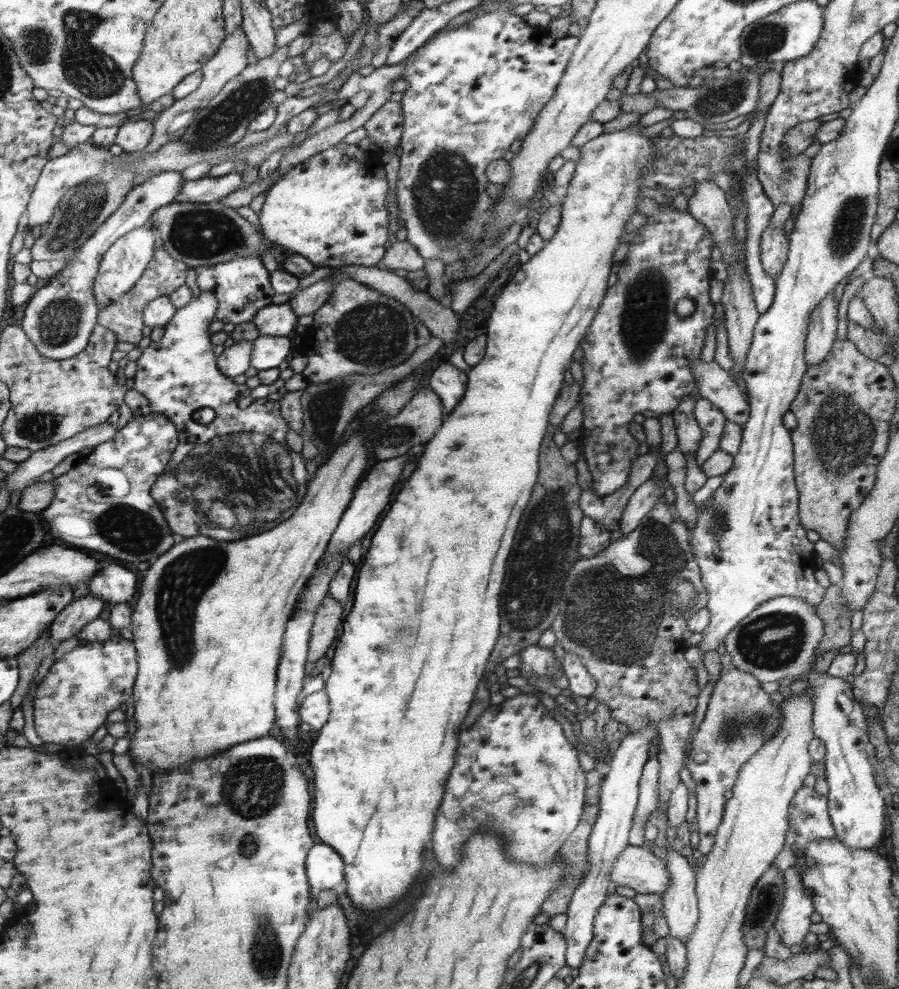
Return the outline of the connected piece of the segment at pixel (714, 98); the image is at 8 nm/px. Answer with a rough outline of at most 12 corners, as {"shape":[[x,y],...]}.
{"shape":[[743,66],[700,86],[620,99],[621,112],[662,106],[702,125],[756,108],[762,66]]}

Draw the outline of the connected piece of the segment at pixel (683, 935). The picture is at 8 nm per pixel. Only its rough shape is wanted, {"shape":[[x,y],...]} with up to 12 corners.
{"shape":[[668,846],[662,896],[670,937],[686,944],[700,919],[697,869]]}

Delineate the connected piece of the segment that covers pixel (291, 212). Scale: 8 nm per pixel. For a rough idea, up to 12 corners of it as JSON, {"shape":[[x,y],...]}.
{"shape":[[336,143],[288,169],[261,232],[316,268],[376,267],[377,151]]}

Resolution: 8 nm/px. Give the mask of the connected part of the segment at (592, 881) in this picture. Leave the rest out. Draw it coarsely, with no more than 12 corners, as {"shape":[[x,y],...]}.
{"shape":[[655,726],[624,735],[608,764],[586,878],[566,916],[567,966],[593,942],[614,861],[629,847]]}

